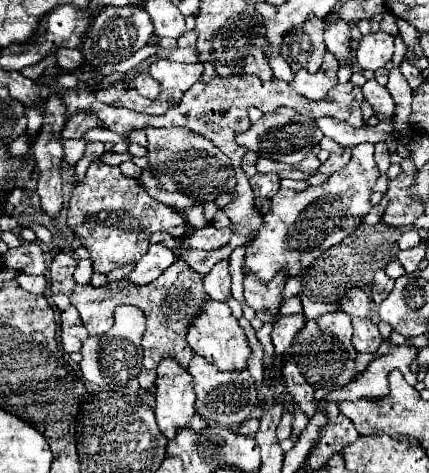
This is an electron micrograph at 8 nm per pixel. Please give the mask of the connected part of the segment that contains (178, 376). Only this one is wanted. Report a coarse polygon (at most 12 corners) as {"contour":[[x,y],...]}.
{"contour":[[156,368],[156,422],[168,442],[196,414],[190,374]]}

